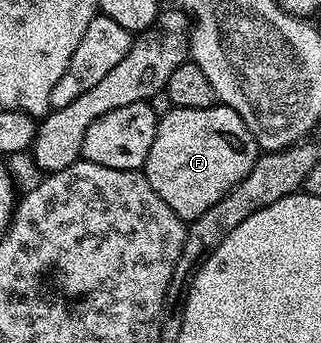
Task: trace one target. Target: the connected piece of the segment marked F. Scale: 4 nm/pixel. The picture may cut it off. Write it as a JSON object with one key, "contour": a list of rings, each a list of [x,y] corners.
{"contour":[[[220,103],[202,109],[179,109],[174,107],[171,115],[160,118],[157,123],[157,138],[151,143],[143,172],[147,183],[155,187],[155,195],[175,211],[182,221],[188,223],[199,219],[207,207],[215,207],[227,191],[231,191],[255,167],[259,156],[259,146],[251,131],[243,123],[241,116],[231,107]]]}

